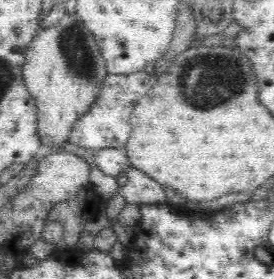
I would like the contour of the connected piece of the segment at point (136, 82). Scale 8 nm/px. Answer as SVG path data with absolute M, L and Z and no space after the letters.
M143 70L137 73L124 73L123 75L108 74L101 85L101 95L97 101L91 105L91 109L79 117L79 121L74 125L69 143L84 147L88 151L96 151L107 147L123 148L128 142L132 131L130 122L131 114L135 104L145 97L153 85L158 80L158 75L149 74Z

